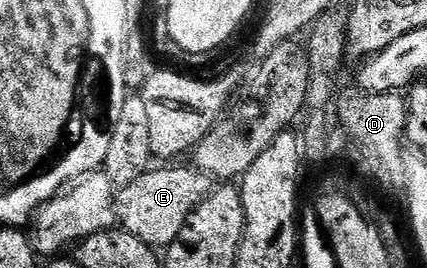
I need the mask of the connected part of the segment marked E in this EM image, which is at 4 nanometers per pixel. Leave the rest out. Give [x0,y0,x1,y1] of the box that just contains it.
[118,166,214,248]

